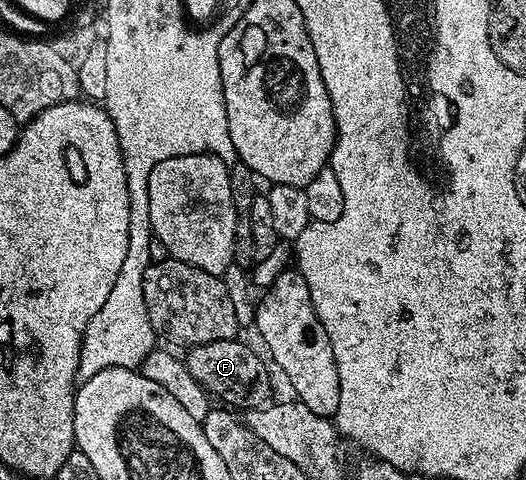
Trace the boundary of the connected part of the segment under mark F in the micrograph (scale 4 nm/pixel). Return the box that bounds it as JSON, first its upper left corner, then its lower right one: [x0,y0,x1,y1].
[184,339,269,408]

